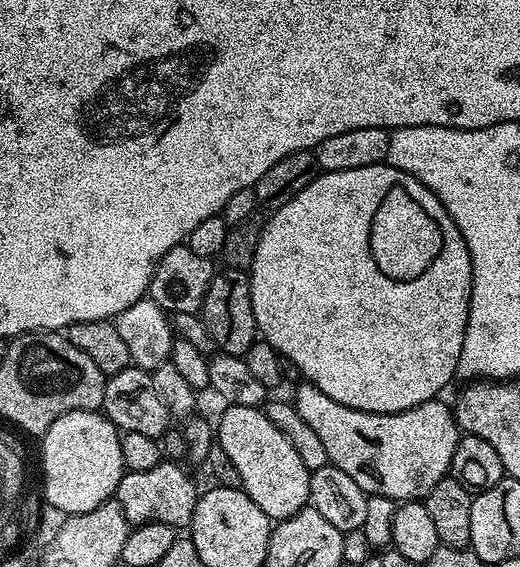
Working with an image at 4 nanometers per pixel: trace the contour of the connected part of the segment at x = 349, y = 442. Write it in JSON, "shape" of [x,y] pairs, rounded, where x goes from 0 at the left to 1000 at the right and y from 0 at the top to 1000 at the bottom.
{"shape":[[[588,672],[577,674],[565,690],[563,709],[571,728],[579,728],[579,737],[606,758],[610,771],[617,771],[631,818],[656,827],[656,834],[671,834],[671,841],[679,841],[679,848],[687,848],[692,862],[708,873],[738,873],[762,884],[806,884],[829,868],[840,848],[862,843],[871,792],[879,792],[887,762],[875,746],[873,723],[862,713],[858,718],[844,711],[842,702],[817,707],[794,721],[735,732],[671,721],[671,714],[656,714],[640,707],[640,700],[625,700],[617,686]]]}

